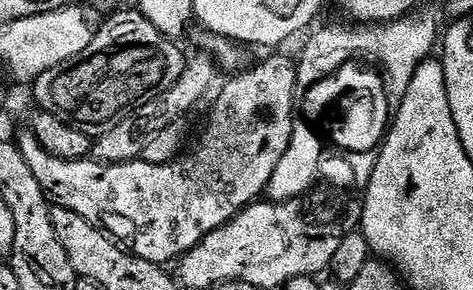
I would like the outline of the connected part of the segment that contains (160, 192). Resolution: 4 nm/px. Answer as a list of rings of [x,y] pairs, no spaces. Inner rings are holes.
[[[279,53],[268,54],[271,56],[264,63],[251,68],[248,66],[242,73],[236,74],[232,78],[236,79],[225,84],[219,96],[218,94],[214,96],[215,104],[212,105],[211,116],[207,119],[207,128],[204,129],[199,144],[192,149],[191,155],[184,154],[169,163],[136,161],[106,164],[91,157],[65,161],[61,157],[49,154],[31,130],[23,129],[17,136],[21,157],[25,157],[29,169],[33,169],[33,177],[37,177],[37,185],[41,185],[41,189],[54,206],[73,209],[73,213],[81,213],[85,221],[106,231],[116,243],[122,245],[132,255],[145,261],[167,265],[170,259],[175,261],[186,255],[209,232],[224,227],[244,207],[250,207],[256,202],[266,192],[273,177],[273,169],[277,169],[281,157],[285,157],[285,149],[289,149],[293,125],[297,118],[295,91],[300,90],[299,72],[294,58],[275,54]],[[135,175],[167,176],[157,180],[155,188],[147,195],[146,181],[135,179]]]

